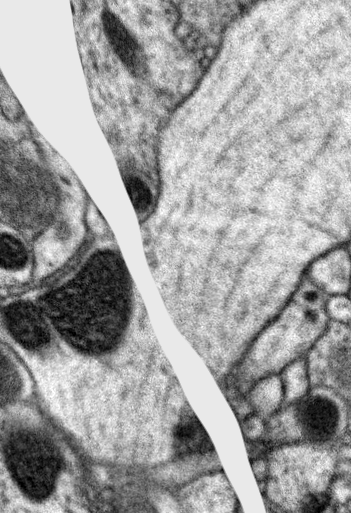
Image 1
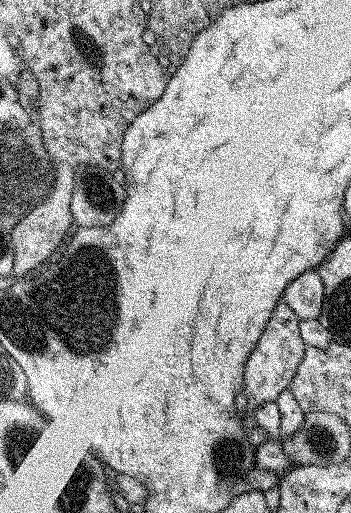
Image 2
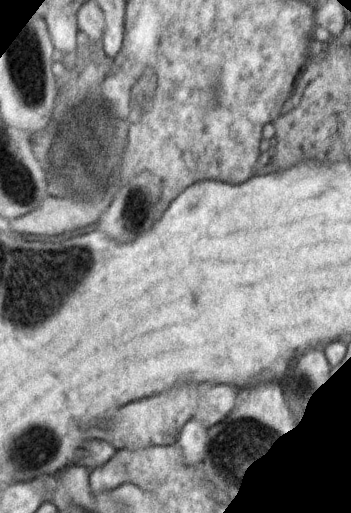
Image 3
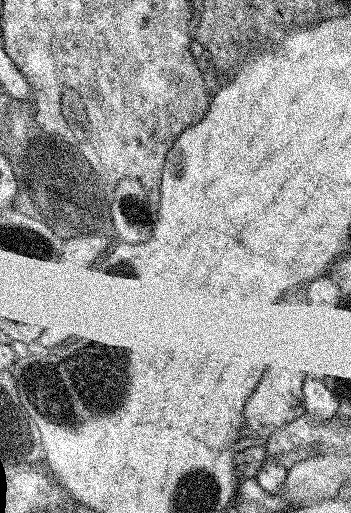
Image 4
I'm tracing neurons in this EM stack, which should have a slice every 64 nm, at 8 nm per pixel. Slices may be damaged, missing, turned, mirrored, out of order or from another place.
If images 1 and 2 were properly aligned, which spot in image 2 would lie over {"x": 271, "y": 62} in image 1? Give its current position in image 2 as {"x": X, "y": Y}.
{"x": 238, "y": 69}

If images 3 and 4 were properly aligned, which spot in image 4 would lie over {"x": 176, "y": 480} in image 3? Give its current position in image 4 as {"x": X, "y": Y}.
{"x": 330, "y": 435}

